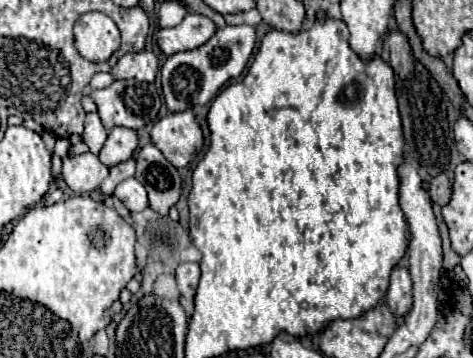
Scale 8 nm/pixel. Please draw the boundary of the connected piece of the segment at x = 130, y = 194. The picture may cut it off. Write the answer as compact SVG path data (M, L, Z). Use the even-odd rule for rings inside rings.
M128 178L122 184L118 184L114 196L118 196L122 200L122 204L130 210L130 212L140 212L148 206L148 196L144 186L136 180L136 178Z

